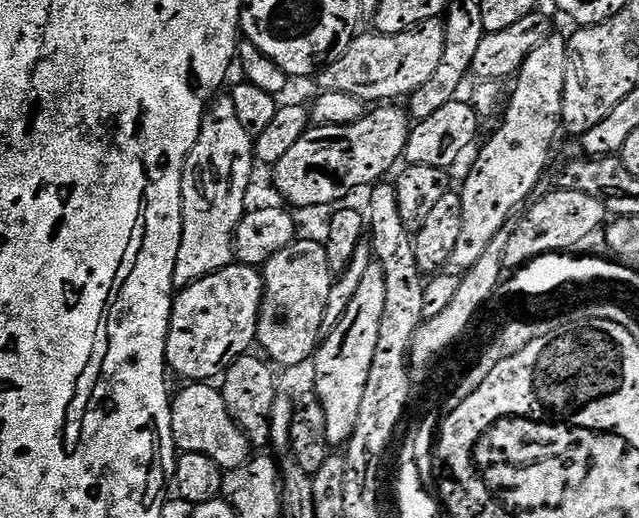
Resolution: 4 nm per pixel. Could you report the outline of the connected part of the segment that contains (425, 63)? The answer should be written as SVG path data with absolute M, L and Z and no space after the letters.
M426 21L421 27L416 29L412 29L408 32L401 33L397 36L383 36L378 32L371 32L371 34L362 33L357 37L354 37L353 44L348 50L342 55L341 57L337 58L337 61L341 63L339 66L339 86L341 86L341 93L349 94L364 103L367 104L379 104L382 102L389 102L391 98L397 98L402 96L402 98L408 97L414 91L420 89L424 84L429 82L429 80L433 79L437 68L439 68L440 64L442 63L442 58L444 58L444 50L445 50L445 29L446 27L440 21Z

